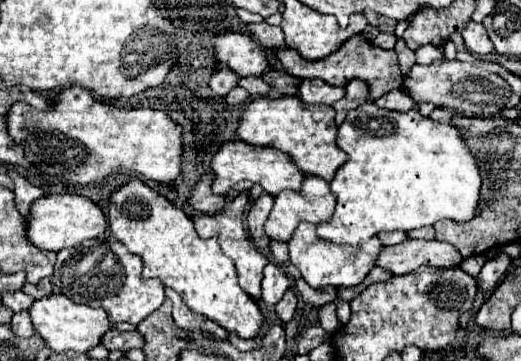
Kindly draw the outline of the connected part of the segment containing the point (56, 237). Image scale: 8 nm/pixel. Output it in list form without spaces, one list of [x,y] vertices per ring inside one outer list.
[[[75,193],[47,195],[32,204],[32,212],[28,216],[28,238],[34,242],[40,250],[46,248],[72,248],[82,244],[84,240],[98,238],[102,232],[106,232],[108,222],[102,214],[100,206],[94,204],[90,198]]]

